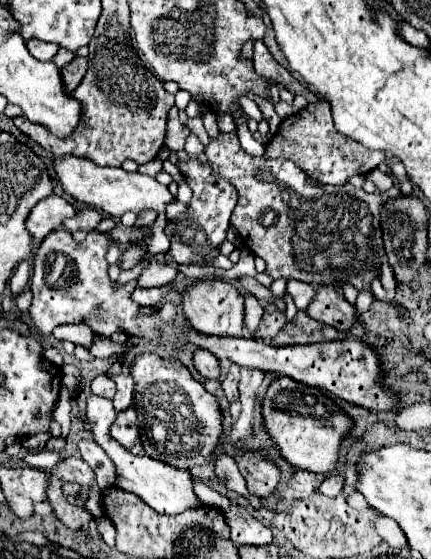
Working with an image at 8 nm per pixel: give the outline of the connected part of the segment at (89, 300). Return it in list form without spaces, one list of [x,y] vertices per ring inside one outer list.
[[[63,227],[55,229],[39,245],[31,275],[33,303],[29,315],[41,335],[49,337],[53,329],[63,323],[87,323],[91,331],[101,337],[111,337],[115,331],[123,331],[129,337],[161,339],[163,329],[175,327],[183,321],[179,305],[173,303],[167,303],[155,315],[145,315],[143,307],[131,297],[137,289],[137,279],[125,285],[117,285],[117,281],[109,279],[109,263],[105,259],[109,245],[111,237],[99,231],[91,231],[83,243],[75,243],[71,233]]]

